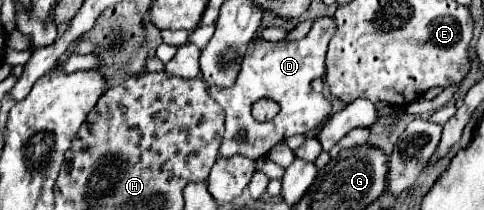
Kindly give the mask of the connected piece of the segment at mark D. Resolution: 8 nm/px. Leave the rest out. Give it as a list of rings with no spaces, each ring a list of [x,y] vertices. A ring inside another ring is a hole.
[[[323,17],[315,21],[311,31],[297,41],[249,41],[247,55],[241,63],[241,71],[235,87],[231,89],[209,89],[211,97],[225,111],[225,137],[219,153],[223,157],[247,155],[249,159],[259,159],[271,151],[273,145],[283,143],[287,137],[305,135],[321,127],[333,113],[333,105],[319,93],[311,89],[311,81],[323,77],[325,73],[325,53],[331,37],[335,35],[335,19]],[[261,99],[273,99],[279,103],[281,111],[275,119],[267,123],[257,123],[251,115],[251,105]]]

